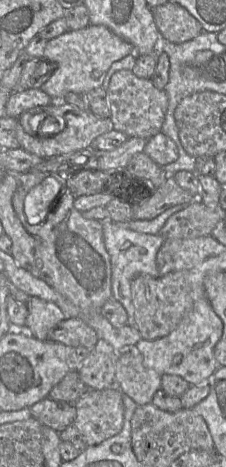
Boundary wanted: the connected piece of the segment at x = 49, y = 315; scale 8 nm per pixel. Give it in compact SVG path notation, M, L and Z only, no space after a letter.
M30 297L28 316L22 330L26 330L31 336L44 341L48 339L49 332L64 319L65 315L56 304L38 297Z

